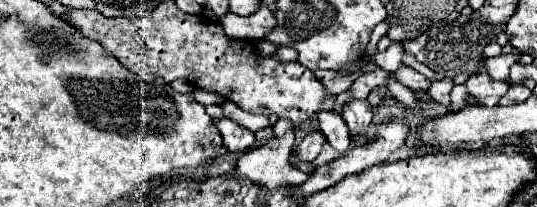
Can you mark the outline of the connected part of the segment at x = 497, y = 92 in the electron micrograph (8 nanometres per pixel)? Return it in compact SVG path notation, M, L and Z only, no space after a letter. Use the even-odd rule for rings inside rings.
M487 74L469 76L464 85L469 90L469 94L475 96L485 106L495 106L499 102L499 98L509 90L507 82L495 82Z

